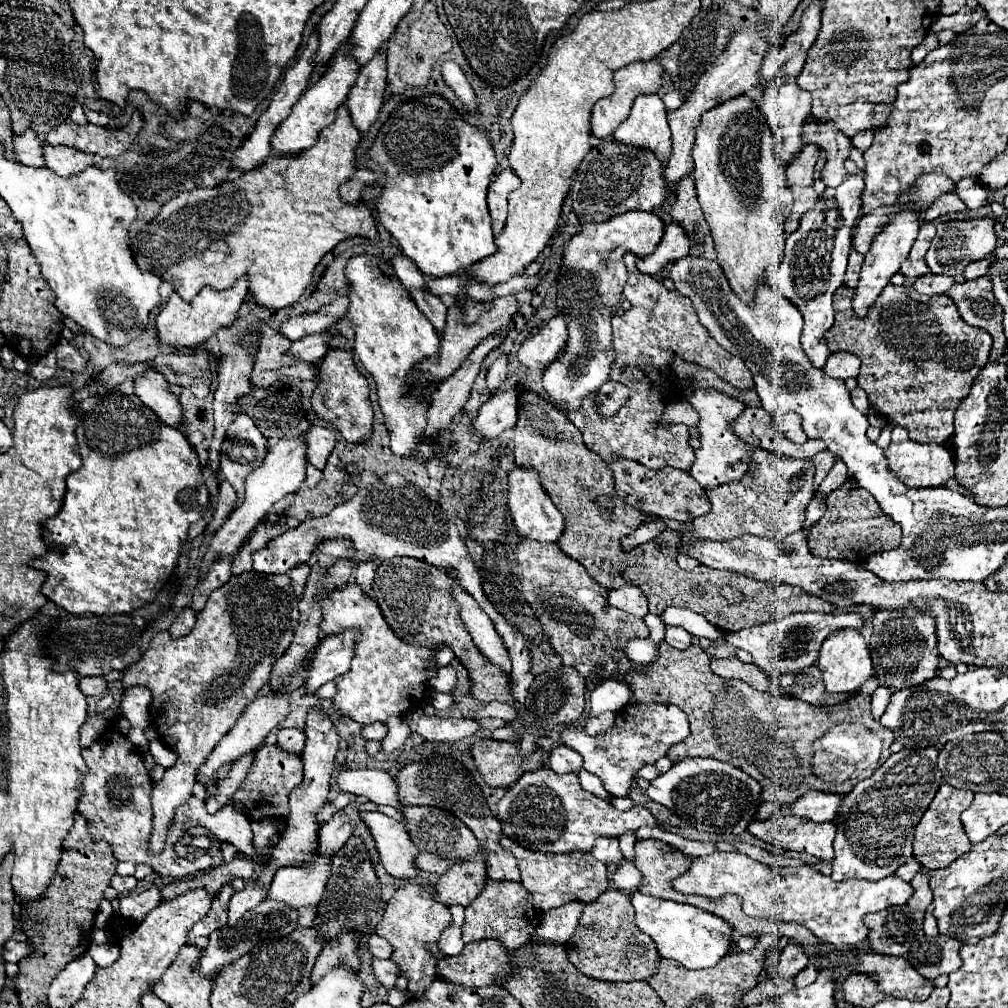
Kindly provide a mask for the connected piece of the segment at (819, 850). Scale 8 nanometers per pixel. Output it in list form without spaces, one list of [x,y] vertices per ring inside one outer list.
[[[778,813],[764,821],[752,821],[748,831],[756,839],[772,843],[780,849],[810,853],[824,861],[832,861],[834,857],[834,823],[814,823],[792,813]]]

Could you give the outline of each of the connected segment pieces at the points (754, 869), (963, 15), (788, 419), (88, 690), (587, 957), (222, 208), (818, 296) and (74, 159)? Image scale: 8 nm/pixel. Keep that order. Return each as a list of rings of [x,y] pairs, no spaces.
[[[716,851],[712,855],[706,857],[694,857],[692,859],[692,867],[674,881],[674,889],[686,895],[704,895],[708,899],[718,899],[726,893],[736,893],[744,899],[744,913],[750,917],[770,917],[776,921],[794,921],[800,923],[804,927],[808,927],[822,943],[832,943],[836,947],[840,945],[856,945],[860,941],[864,941],[868,937],[868,927],[864,925],[864,915],[868,913],[876,913],[882,911],[886,907],[892,905],[904,905],[908,903],[908,899],[912,897],[912,885],[902,881],[900,877],[892,875],[892,877],[884,877],[880,881],[864,881],[864,879],[844,879],[840,883],[836,883],[832,877],[826,877],[822,873],[818,873],[814,867],[800,867],[796,871],[790,871],[790,867],[770,867],[770,865],[762,865],[754,859],[750,859],[748,855],[742,853],[722,853]]]
[[[964,7],[956,15],[950,15],[950,17],[942,15],[942,17],[938,17],[936,25],[942,25],[942,29],[952,29],[956,33],[964,33],[964,31],[974,27],[984,17],[986,17],[986,11],[982,7],[974,7],[974,9]]]
[[[796,413],[784,415],[778,423],[778,429],[782,429],[788,435],[788,439],[792,439],[794,443],[806,443],[808,441],[808,437],[804,435],[804,431],[800,427],[800,415],[796,415]]]
[[[88,677],[88,679],[80,679],[80,689],[84,695],[94,697],[94,695],[102,695],[106,691],[106,679],[104,677]]]
[[[620,889],[604,891],[596,901],[586,903],[574,935],[564,945],[570,963],[586,977],[600,981],[646,981],[658,971],[660,955],[654,941],[634,923],[630,895]]]
[[[342,105],[336,121],[320,133],[320,139],[312,149],[296,157],[272,155],[272,159],[264,163],[264,169],[248,171],[238,179],[212,189],[192,189],[180,193],[130,239],[130,251],[136,265],[142,271],[156,273],[164,281],[172,283],[174,291],[188,303],[202,287],[222,291],[232,287],[240,277],[248,277],[248,293],[262,307],[282,309],[296,303],[312,281],[316,265],[340,241],[348,237],[368,237],[372,241],[380,239],[368,205],[346,203],[338,193],[340,183],[350,181],[356,171],[354,151],[358,141],[360,133],[354,129],[346,105]]]
[[[848,177],[840,187],[826,189],[818,199],[816,207],[804,215],[798,231],[790,233],[786,239],[786,257],[778,271],[768,275],[768,283],[776,287],[804,317],[802,349],[814,363],[814,367],[824,367],[830,351],[826,345],[826,333],[834,325],[832,297],[838,287],[844,285],[844,273],[848,265],[848,251],[852,245],[850,227],[854,225],[862,207],[862,177]]]
[[[44,145],[44,159],[46,159],[46,167],[50,167],[60,177],[76,175],[94,165],[94,155],[86,155],[70,147]]]

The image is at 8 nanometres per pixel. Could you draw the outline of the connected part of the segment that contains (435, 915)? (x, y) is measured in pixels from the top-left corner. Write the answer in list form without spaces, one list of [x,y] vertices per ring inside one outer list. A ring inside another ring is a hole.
[[[404,885],[388,903],[388,911],[376,927],[376,935],[388,939],[394,947],[392,961],[400,967],[400,973],[408,977],[408,991],[412,997],[422,997],[428,985],[436,979],[436,959],[442,957],[436,949],[440,933],[452,923],[450,909],[432,899],[432,887]],[[426,945],[430,951],[426,951]]]

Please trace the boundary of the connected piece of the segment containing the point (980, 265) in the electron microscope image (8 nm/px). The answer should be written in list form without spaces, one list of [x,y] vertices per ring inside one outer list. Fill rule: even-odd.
[[[986,257],[986,259],[982,259],[982,261],[970,263],[970,265],[966,267],[966,271],[964,271],[964,277],[966,277],[966,279],[978,279],[978,277],[988,275],[988,271],[990,271],[990,261],[988,261],[988,257]]]

